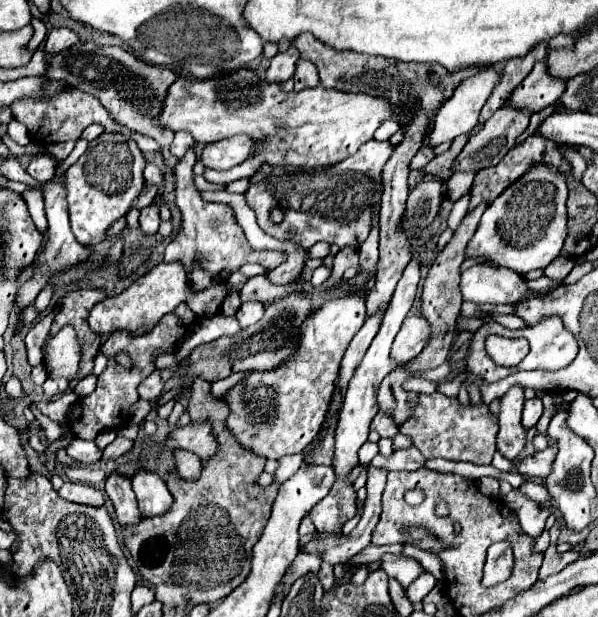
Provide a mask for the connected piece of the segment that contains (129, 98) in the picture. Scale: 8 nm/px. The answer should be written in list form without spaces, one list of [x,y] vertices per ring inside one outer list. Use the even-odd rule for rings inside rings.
[[[94,42],[76,44],[74,50],[64,50],[64,54],[56,54],[56,56],[48,54],[48,62],[52,62],[52,66],[48,68],[48,74],[46,74],[48,78],[64,80],[70,86],[76,86],[76,88],[96,96],[102,102],[102,106],[108,110],[108,114],[114,118],[114,122],[126,126],[132,132],[154,138],[164,150],[164,162],[170,168],[176,166],[178,160],[172,158],[170,150],[168,150],[168,146],[174,138],[174,132],[160,126],[160,122],[158,122],[158,116],[162,114],[162,108],[164,108],[164,98],[168,94],[168,88],[178,78],[172,70],[146,64],[146,62],[138,60],[134,54],[130,54],[118,46],[110,48],[110,46],[98,46]]]

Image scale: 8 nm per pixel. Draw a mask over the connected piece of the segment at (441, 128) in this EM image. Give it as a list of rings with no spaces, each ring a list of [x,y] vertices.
[[[488,68],[484,74],[476,74],[476,78],[462,82],[454,98],[438,110],[428,146],[434,148],[442,142],[452,142],[456,136],[470,132],[476,126],[478,114],[492,94],[496,82],[500,82],[498,68]]]

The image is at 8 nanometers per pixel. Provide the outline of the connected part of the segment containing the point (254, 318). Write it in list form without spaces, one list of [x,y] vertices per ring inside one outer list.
[[[246,302],[236,312],[236,318],[238,318],[238,322],[240,322],[242,328],[256,324],[262,316],[264,316],[264,306],[260,302]]]

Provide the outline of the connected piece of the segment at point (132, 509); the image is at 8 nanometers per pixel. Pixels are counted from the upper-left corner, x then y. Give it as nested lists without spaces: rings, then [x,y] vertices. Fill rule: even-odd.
[[[112,472],[106,480],[106,494],[110,496],[110,500],[116,508],[116,518],[120,522],[120,526],[140,522],[136,496],[132,492],[128,476],[124,476],[122,472]]]

